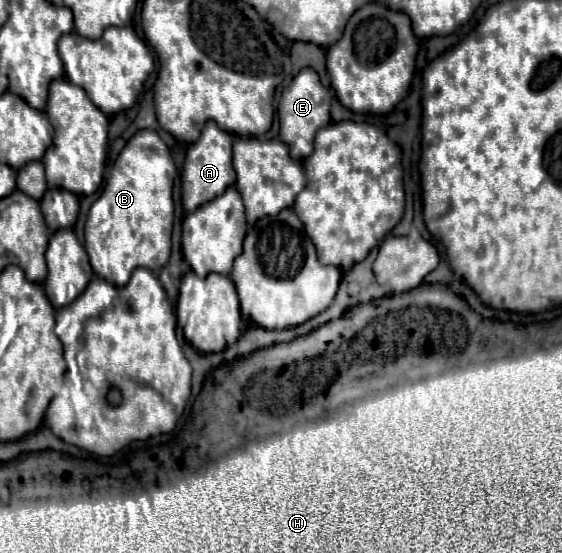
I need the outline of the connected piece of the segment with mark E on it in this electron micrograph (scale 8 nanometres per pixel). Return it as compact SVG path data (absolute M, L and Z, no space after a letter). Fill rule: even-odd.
M304 68L290 86L282 92L280 106L278 106L278 118L280 118L280 140L288 144L290 156L294 160L304 160L310 156L314 146L314 136L318 128L324 128L330 124L330 92L320 84L320 78L314 70Z

